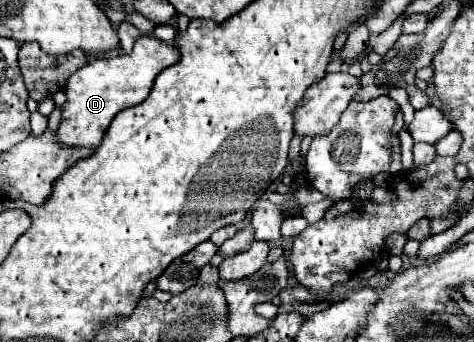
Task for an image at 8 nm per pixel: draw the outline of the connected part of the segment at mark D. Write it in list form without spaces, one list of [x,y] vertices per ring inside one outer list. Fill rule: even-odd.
[[[143,37],[135,41],[129,55],[117,55],[111,59],[93,59],[65,85],[67,101],[61,105],[61,123],[57,131],[57,141],[63,147],[97,147],[111,123],[111,119],[133,105],[139,105],[151,91],[155,77],[179,59],[179,51],[155,37]]]

